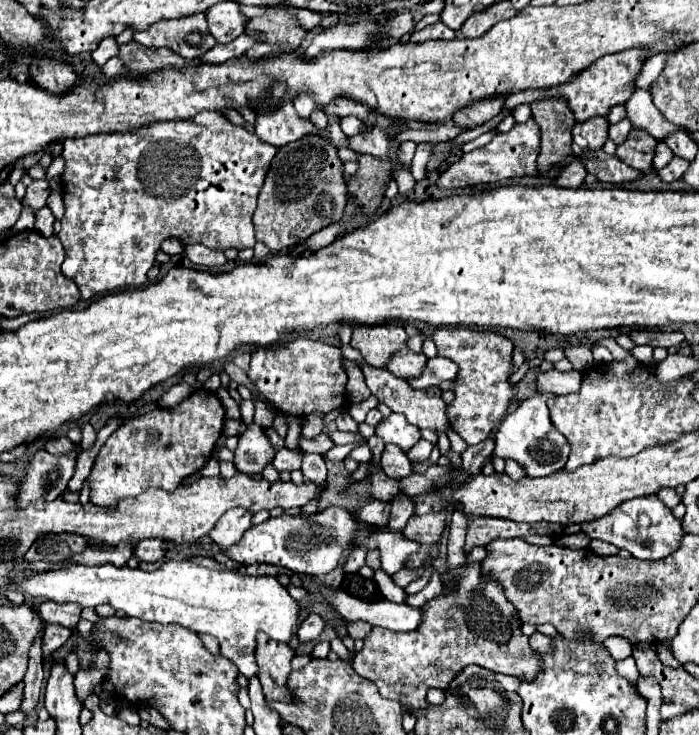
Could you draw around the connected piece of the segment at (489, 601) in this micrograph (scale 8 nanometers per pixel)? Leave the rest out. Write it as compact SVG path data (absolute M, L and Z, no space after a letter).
M467 564L465 568L461 568L459 588L455 592L445 588L441 596L433 598L423 606L425 618L417 632L393 632L375 626L371 634L365 638L363 650L355 654L353 670L373 680L381 696L399 700L405 704L405 708L425 708L427 688L445 690L453 676L459 674L467 664L479 664L491 672L511 674L521 680L535 680L535 676L541 674L541 656L533 648L529 648L529 638L521 632L521 622L515 618L515 608L505 598L503 590L495 582L483 582L479 570L479 564Z

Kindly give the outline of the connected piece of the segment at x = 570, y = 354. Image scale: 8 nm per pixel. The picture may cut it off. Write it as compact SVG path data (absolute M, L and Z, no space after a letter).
M569 346L565 348L565 358L573 364L575 370L583 372L585 368L589 368L593 364L593 356L591 356L591 348L585 346Z

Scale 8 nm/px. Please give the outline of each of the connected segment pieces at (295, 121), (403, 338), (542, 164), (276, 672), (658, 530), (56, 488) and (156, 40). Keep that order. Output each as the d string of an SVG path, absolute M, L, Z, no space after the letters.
M283 98L283 104L271 114L257 114L255 134L271 146L283 146L307 134L321 134L329 138L327 130L317 130L309 120L301 120L289 98Z
M389 322L373 328L359 326L353 330L351 346L357 348L369 366L385 368L385 364L401 350L407 350L407 332L403 324Z
M561 96L533 102L531 112L533 120L537 120L541 128L541 152L537 166L545 172L551 164L561 162L571 154L571 130L575 120L573 112L569 112L569 104L565 104Z
M267 634L257 636L257 664L259 664L259 680L269 702L293 702L291 692L287 688L287 678L291 674L291 658L295 652L289 644L281 644L271 640Z
M657 496L627 500L625 504L617 506L613 512L603 516L601 520L591 520L589 524L581 524L581 530L591 538L611 542L617 548L625 548L635 558L641 560L657 560L671 554L679 546L679 540L683 538L681 522L671 514L669 508L665 508L665 504Z
M39 450L29 462L27 474L21 480L19 506L35 506L43 508L47 500L55 500L61 492L67 490L67 482L75 472L77 452L53 456L45 450Z
M203 12L193 16L183 16L177 20L159 20L147 30L133 32L133 40L153 48L167 46L187 60L199 58L209 48L215 46L215 40L207 28Z

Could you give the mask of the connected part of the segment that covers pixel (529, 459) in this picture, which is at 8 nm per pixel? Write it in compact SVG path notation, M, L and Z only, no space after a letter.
M535 392L531 398L523 400L513 414L505 416L505 420L501 422L495 434L497 448L493 450L493 458L499 456L499 458L511 458L519 462L525 468L527 476L545 476L545 474L549 476L565 466L569 456L569 444L565 436L553 430L551 426L549 408L547 408L549 398L553 398L553 394Z

